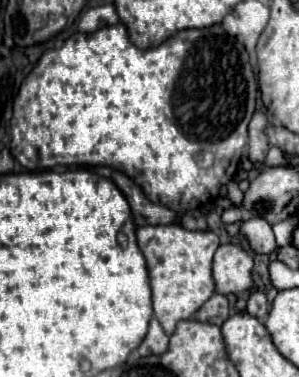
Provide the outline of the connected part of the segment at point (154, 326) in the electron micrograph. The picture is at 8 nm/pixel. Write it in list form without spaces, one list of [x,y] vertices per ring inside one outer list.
[[[152,318],[148,334],[142,340],[142,344],[138,346],[138,352],[142,356],[150,356],[150,354],[158,354],[160,356],[162,352],[166,352],[166,348],[168,348],[168,336],[164,334],[160,322],[156,318]]]

